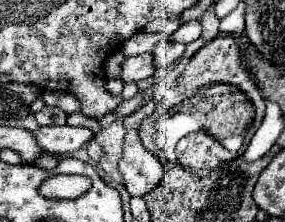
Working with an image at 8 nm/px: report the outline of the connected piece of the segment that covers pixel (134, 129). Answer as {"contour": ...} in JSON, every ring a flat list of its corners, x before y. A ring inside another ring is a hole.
{"contour":[[150,99,142,109,124,117,124,153,118,163,118,171,124,177,124,187,130,195,146,195,150,193,162,179,162,163,156,155,144,149,138,137,138,129,144,117,148,117,156,109,156,101]]}

